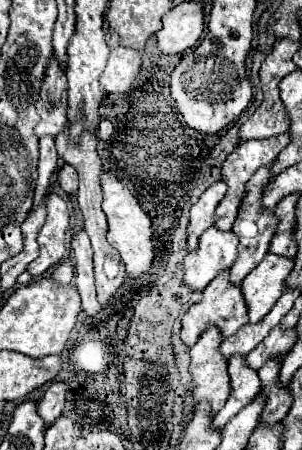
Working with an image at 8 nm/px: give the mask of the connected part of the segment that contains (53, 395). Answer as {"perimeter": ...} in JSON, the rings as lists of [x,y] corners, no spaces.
{"perimeter":[[[57,381],[45,391],[43,399],[39,401],[37,413],[45,421],[45,427],[51,427],[51,423],[55,423],[55,419],[61,417],[61,411],[65,405],[65,393],[67,393],[65,385],[61,381]]]}

